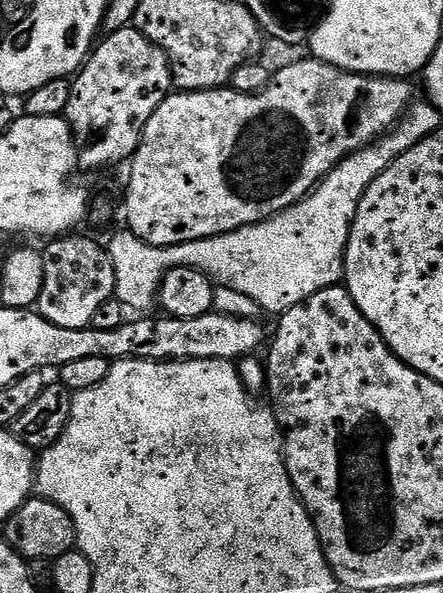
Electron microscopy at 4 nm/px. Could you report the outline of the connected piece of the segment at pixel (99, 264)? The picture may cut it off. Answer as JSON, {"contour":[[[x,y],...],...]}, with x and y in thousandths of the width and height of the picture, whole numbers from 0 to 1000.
{"contour":[[[149,395],[113,405],[95,422],[102,437],[102,479],[88,499],[84,524],[151,556],[194,555],[230,511],[253,506],[262,492],[262,454],[248,425],[214,405],[183,396]]]}

